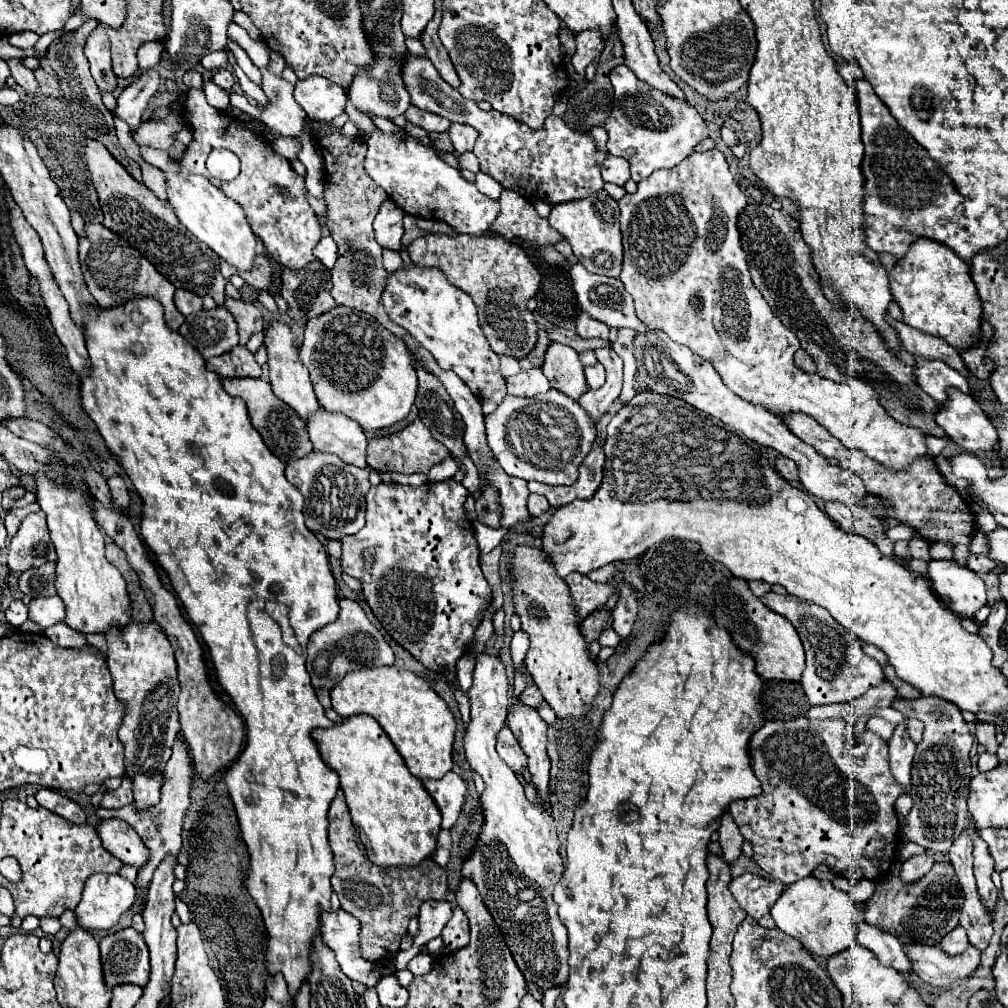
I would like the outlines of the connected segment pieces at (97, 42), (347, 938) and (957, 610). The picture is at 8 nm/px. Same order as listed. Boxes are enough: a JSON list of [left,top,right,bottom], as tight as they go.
[[84,26,116,92],[322,912,380,986],[928,560,988,618]]

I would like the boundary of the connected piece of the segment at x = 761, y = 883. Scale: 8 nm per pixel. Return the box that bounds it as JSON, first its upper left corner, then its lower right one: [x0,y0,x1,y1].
[730,874,786,928]

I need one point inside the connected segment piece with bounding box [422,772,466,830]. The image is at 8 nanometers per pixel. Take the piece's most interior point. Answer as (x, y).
(448, 792)

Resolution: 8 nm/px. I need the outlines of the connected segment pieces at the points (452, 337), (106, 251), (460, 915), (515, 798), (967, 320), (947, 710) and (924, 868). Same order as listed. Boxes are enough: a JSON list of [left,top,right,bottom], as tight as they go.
[[382,266,506,414],[80,224,184,330],[442,908,470,952],[460,654,568,990],[888,240,982,350],[892,696,974,852],[900,854,934,884]]

